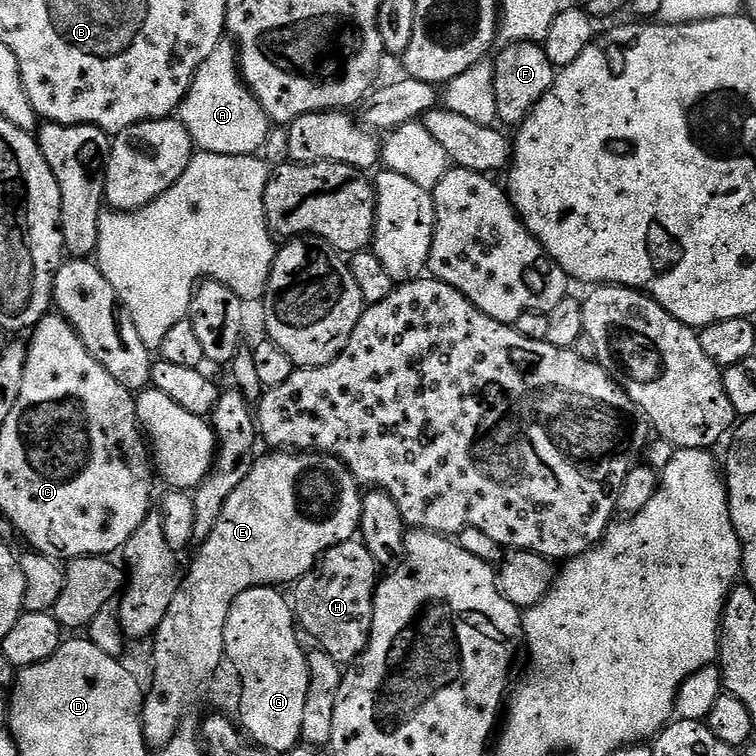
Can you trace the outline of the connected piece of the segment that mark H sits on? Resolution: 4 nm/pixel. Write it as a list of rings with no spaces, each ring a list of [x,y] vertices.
[[[353,538],[330,549],[295,585],[294,611],[299,627],[320,643],[317,644],[319,651],[330,654],[341,666],[356,661],[372,637],[376,571],[374,554],[366,550],[363,540]]]

